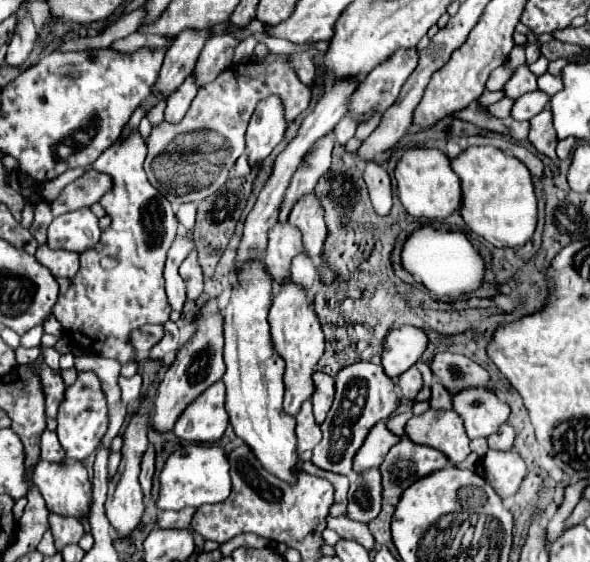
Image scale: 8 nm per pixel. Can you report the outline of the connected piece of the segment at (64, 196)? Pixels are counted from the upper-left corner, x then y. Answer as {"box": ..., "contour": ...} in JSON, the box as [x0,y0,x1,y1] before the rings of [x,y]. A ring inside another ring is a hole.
{"box":[50,170,112,216],"contour":[[[86,170],[86,174],[78,180],[74,180],[72,184],[68,184],[60,196],[56,200],[52,200],[50,208],[52,208],[52,216],[62,216],[66,212],[84,208],[84,206],[92,206],[94,202],[98,202],[108,190],[112,188],[112,182],[108,182],[108,178],[96,170]]]}

